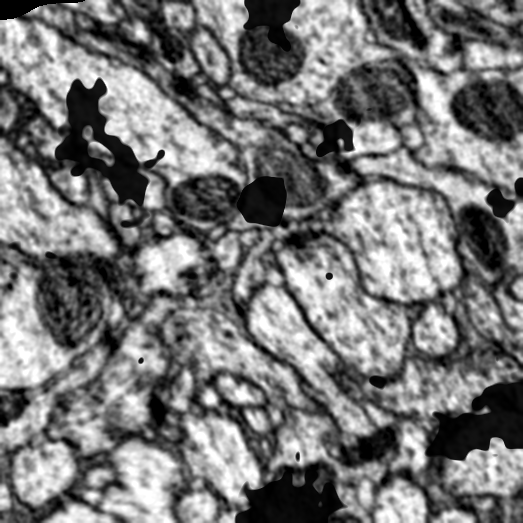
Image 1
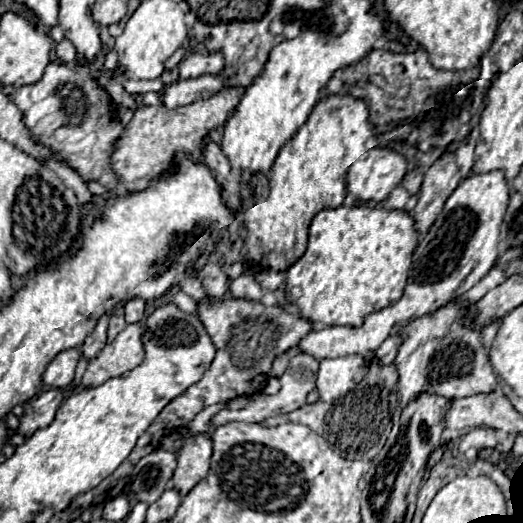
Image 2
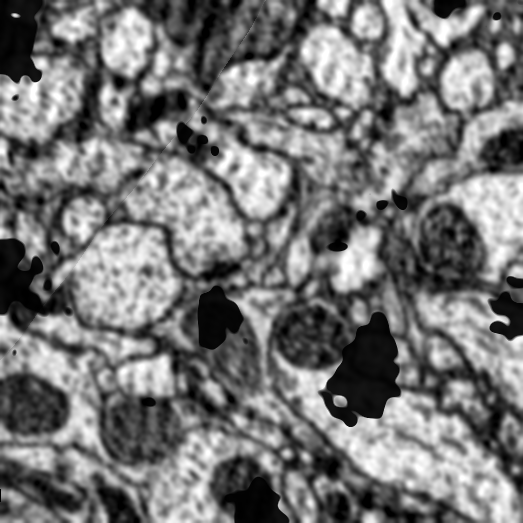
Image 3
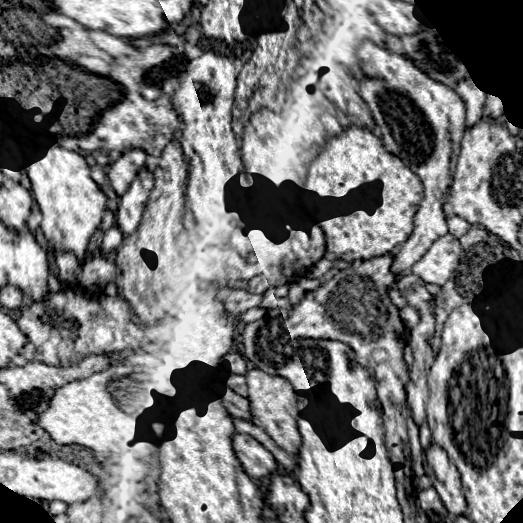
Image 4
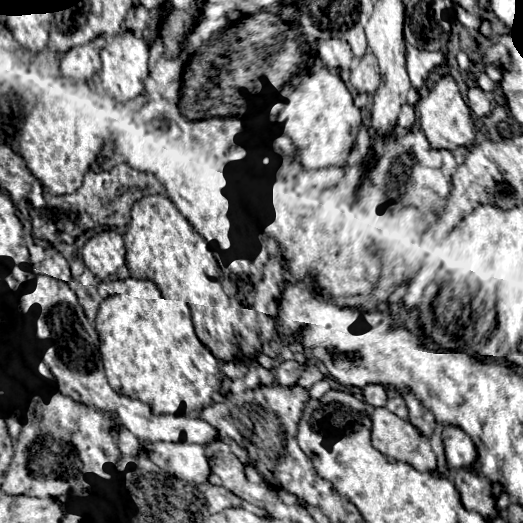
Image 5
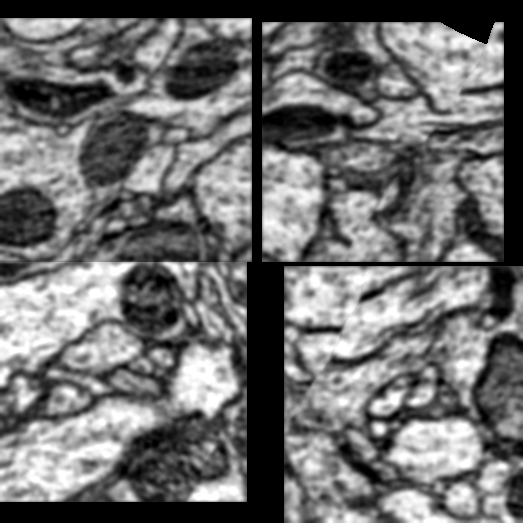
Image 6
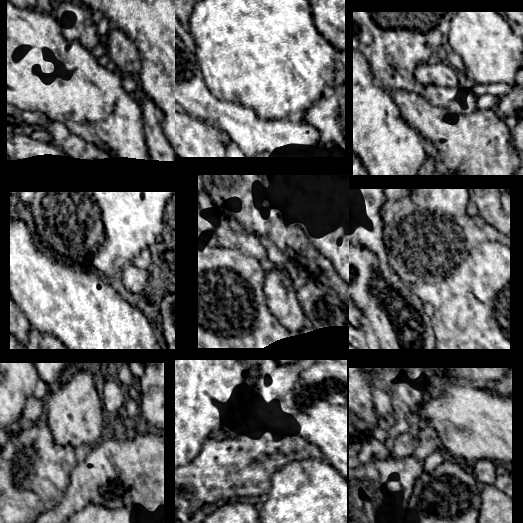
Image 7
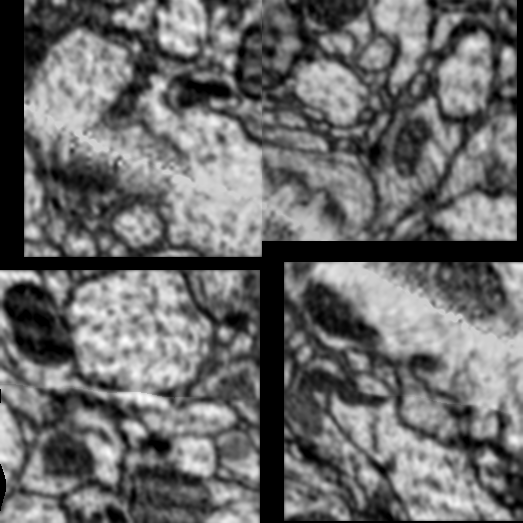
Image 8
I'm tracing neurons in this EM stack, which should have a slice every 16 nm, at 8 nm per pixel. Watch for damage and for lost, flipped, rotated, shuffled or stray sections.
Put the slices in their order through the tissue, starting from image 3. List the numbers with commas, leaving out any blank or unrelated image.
3, 1, 6, 4, 7, 5, 2, 8

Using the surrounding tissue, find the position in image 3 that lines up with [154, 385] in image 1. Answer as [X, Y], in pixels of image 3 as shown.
[385, 135]

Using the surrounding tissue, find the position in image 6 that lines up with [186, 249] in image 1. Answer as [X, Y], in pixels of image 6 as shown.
[198, 359]

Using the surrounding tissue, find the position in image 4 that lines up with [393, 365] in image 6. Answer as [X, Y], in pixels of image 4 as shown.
[167, 179]

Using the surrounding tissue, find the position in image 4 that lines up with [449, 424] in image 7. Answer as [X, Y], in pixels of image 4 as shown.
[210, 316]

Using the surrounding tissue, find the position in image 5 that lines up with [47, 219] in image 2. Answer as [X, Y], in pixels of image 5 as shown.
[457, 309]

